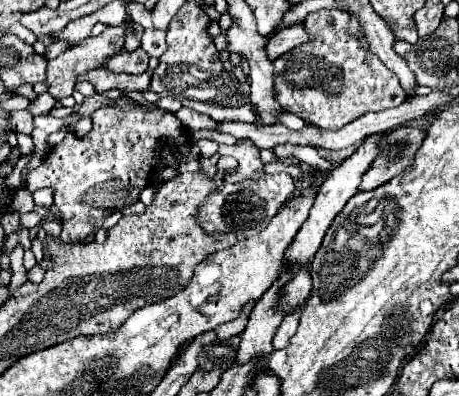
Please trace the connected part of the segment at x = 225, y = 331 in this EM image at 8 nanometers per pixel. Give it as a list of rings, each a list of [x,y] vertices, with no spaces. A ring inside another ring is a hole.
[[[240,316],[237,319],[224,323],[215,329],[217,341],[228,340],[229,338],[239,335],[247,325],[249,316]]]

